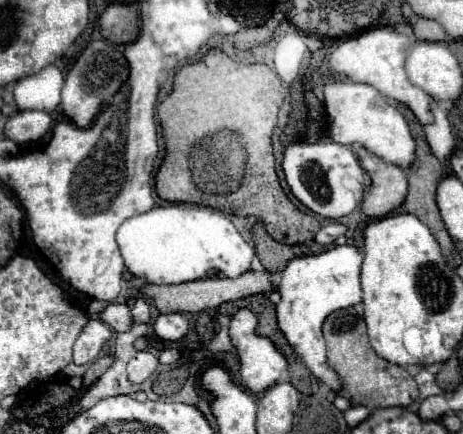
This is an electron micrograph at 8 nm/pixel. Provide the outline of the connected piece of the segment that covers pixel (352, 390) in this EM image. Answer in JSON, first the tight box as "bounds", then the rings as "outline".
{"bounds":[323,307,419,411],"outline":[[[353,307],[331,313],[323,323],[323,337],[327,341],[327,363],[343,381],[343,391],[339,391],[339,395],[347,397],[351,405],[365,405],[373,411],[381,407],[407,407],[419,397],[415,379],[407,373],[407,369],[391,365],[373,351],[367,339],[365,321],[355,315]]]}

